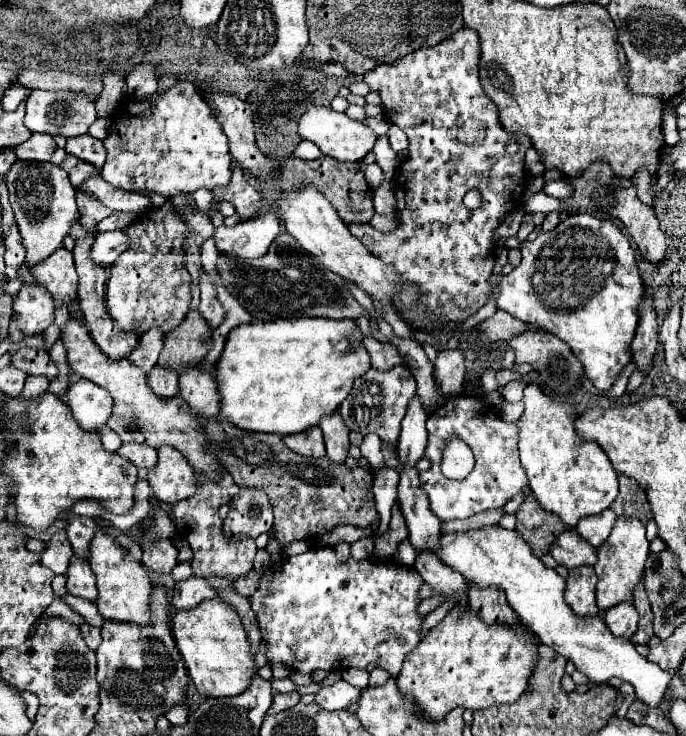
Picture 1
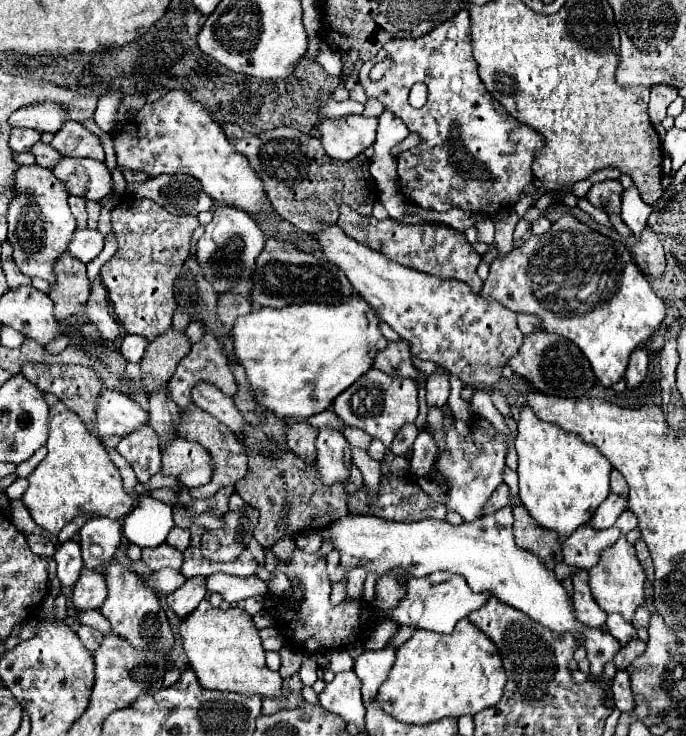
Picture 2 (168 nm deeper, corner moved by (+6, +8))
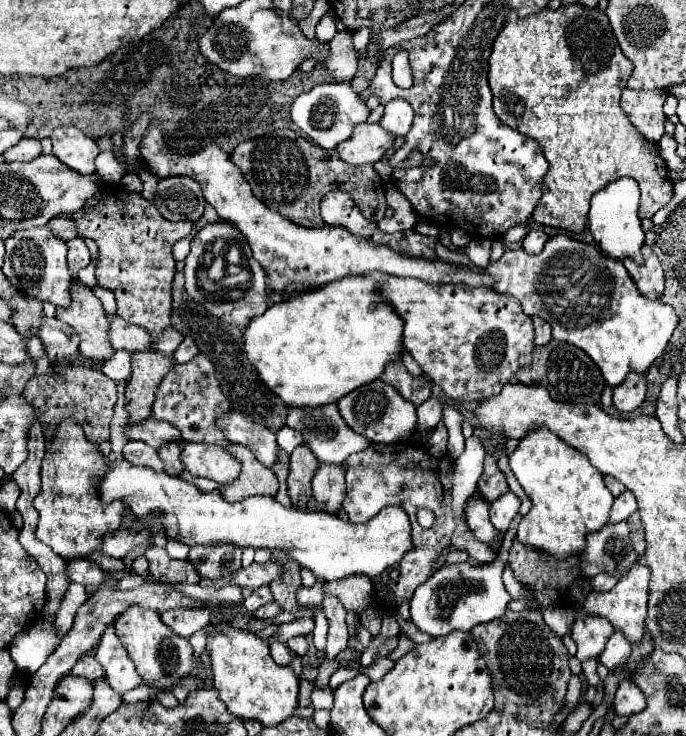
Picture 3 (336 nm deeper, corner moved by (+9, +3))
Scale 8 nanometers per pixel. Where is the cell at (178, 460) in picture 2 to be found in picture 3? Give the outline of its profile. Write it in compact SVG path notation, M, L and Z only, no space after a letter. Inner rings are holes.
M185 442L181 450L181 464L193 476L209 478L219 484L227 484L237 478L241 466L227 454L221 446L215 444L191 444Z

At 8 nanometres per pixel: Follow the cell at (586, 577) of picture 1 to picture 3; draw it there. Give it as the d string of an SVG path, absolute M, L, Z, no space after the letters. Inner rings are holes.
M591 614L577 616L571 626L571 636L577 644L577 658L581 662L585 662L587 658L599 658L611 632L613 626L609 626L605 618L593 618Z

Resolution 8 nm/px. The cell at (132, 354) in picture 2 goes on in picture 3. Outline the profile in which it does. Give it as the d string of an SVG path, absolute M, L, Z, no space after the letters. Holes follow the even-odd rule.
M115 350L113 358L109 358L103 368L105 376L109 376L113 382L125 380L131 374L131 354L127 350Z

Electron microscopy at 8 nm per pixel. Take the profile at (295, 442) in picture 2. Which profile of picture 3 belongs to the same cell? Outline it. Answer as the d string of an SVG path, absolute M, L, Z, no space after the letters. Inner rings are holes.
M297 446L291 452L291 466L289 466L289 476L287 476L287 486L289 486L289 496L295 508L305 508L307 500L311 498L311 478L317 472L319 462L311 454L309 446Z

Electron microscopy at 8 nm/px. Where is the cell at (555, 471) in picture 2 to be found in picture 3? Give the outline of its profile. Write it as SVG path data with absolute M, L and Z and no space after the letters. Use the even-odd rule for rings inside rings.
M531 430L525 438L519 440L517 448L509 456L509 466L523 486L525 494L533 502L533 508L523 516L517 528L517 540L527 546L541 548L559 558L567 554L579 554L585 548L585 536L589 532L597 532L607 524L607 516L613 504L613 496L603 482L603 474L589 462L585 454L567 446L561 438L553 436L549 430Z

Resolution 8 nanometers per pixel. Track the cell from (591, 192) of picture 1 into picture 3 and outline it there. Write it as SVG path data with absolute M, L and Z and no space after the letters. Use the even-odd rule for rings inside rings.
M643 244L643 264L635 264L631 258L625 258L623 264L641 294L651 300L657 300L663 294L663 270L659 258L647 244Z

